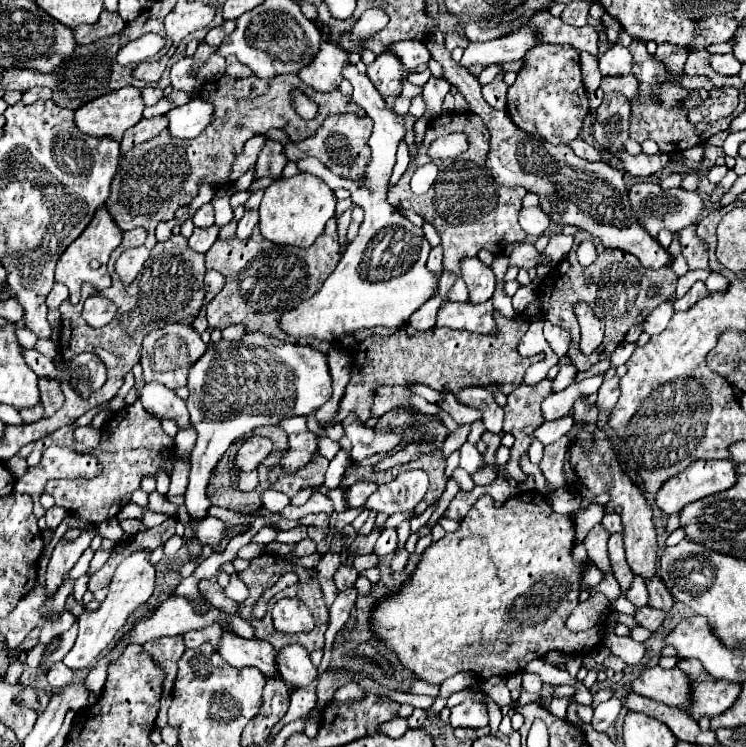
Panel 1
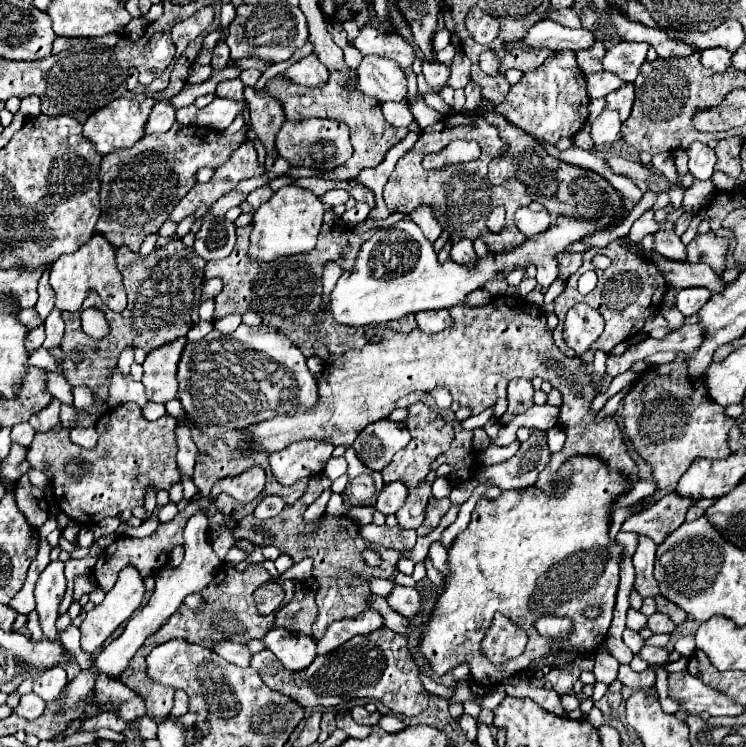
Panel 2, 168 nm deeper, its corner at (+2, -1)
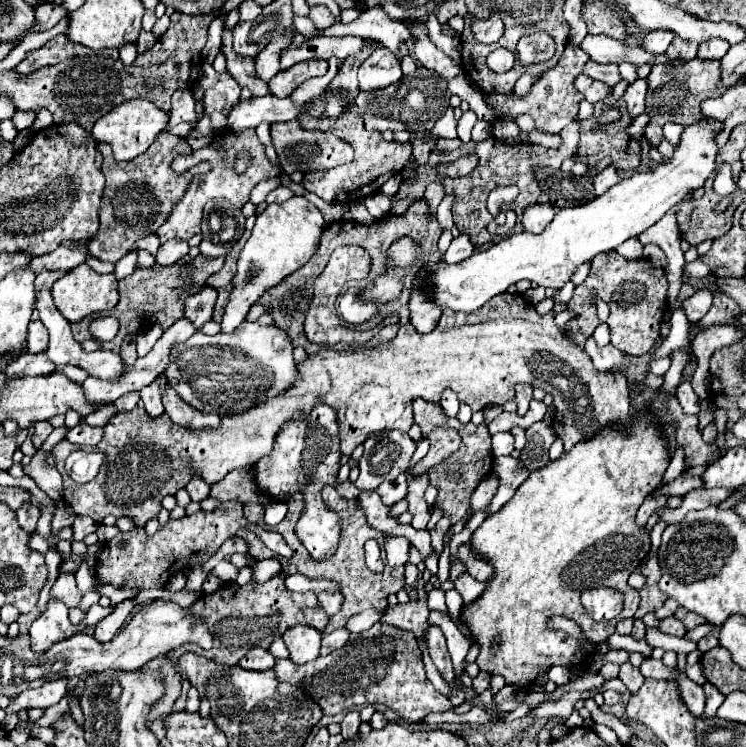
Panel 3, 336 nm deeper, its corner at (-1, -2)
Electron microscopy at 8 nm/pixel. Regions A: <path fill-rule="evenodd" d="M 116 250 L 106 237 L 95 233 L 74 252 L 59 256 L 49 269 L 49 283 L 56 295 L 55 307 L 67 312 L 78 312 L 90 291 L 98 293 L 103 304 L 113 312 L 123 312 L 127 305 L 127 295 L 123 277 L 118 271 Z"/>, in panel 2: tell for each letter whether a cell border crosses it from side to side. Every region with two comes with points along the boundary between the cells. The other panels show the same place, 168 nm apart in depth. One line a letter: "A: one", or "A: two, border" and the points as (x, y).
A: one

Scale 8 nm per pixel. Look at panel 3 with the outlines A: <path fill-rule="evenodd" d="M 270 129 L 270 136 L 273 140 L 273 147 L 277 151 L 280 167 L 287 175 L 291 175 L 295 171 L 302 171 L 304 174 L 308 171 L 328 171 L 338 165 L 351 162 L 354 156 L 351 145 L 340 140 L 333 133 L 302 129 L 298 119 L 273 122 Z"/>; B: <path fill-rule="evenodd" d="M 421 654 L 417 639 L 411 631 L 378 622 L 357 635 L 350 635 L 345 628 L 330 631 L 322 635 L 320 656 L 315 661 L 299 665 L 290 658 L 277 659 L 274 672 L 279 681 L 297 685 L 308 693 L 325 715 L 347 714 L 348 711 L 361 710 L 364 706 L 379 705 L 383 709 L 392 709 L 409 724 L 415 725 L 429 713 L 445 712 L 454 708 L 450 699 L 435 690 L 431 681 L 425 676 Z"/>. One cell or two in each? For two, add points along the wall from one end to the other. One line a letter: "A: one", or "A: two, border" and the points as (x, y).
A: one
B: two, border (350, 635), (342, 646), (335, 648), (326, 655), (319, 656)

